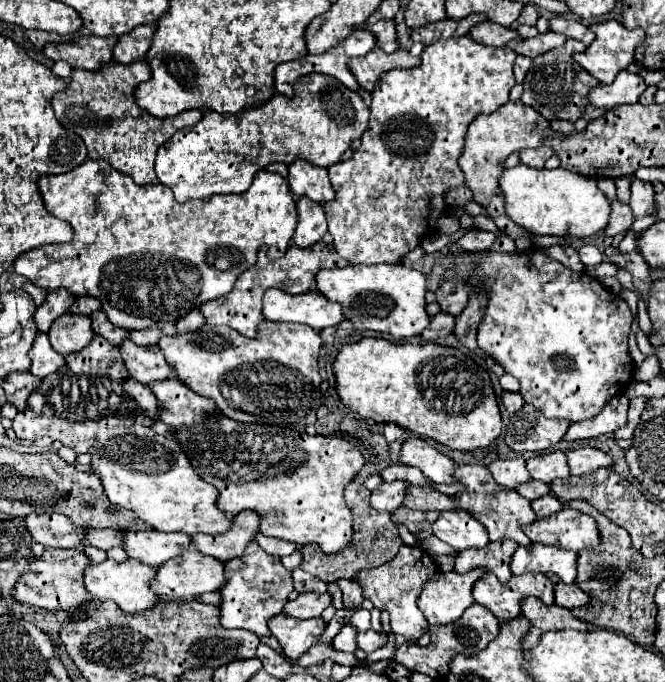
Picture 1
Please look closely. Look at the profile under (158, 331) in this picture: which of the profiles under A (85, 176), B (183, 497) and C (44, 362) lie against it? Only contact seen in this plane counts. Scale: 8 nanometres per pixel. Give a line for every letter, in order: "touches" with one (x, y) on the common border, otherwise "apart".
A: touches (152, 324)
B: apart
C: apart

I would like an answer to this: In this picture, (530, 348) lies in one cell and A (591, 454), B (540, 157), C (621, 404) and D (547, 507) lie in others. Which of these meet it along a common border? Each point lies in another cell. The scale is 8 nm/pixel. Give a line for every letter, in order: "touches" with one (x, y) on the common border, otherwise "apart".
A: apart
B: apart
C: touches (599, 412)
D: apart

